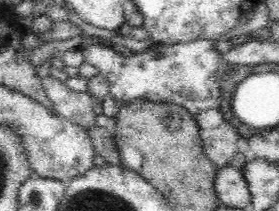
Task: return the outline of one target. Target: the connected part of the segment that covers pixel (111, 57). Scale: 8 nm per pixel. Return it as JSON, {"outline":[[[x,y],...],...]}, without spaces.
{"outline":[[[200,39],[196,41],[188,41],[186,43],[178,43],[174,45],[166,45],[162,43],[153,44],[148,51],[144,53],[133,52],[129,57],[124,57],[119,50],[114,47],[103,46],[101,44],[92,44],[83,50],[85,62],[94,65],[99,69],[109,82],[109,93],[116,100],[126,103],[132,100],[148,100],[153,102],[175,103],[185,107],[192,116],[203,109],[218,107],[218,97],[220,97],[220,87],[216,83],[216,77],[220,74],[222,67],[222,53],[215,48],[216,40]]]}

